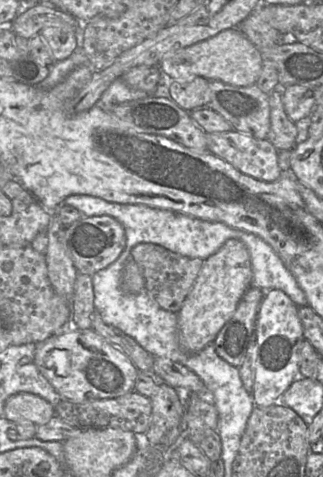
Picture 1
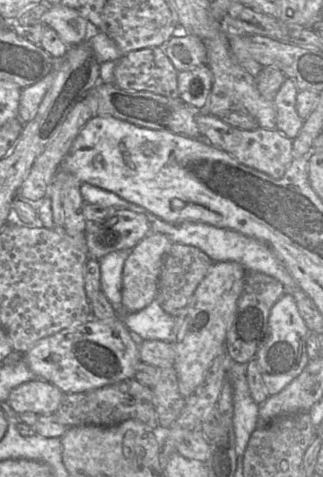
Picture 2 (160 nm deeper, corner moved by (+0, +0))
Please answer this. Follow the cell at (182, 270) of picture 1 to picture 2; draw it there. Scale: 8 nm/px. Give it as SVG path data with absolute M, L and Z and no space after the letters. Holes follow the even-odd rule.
M173 243L163 259L155 300L172 317L178 317L188 305L193 293L214 262L200 249Z

